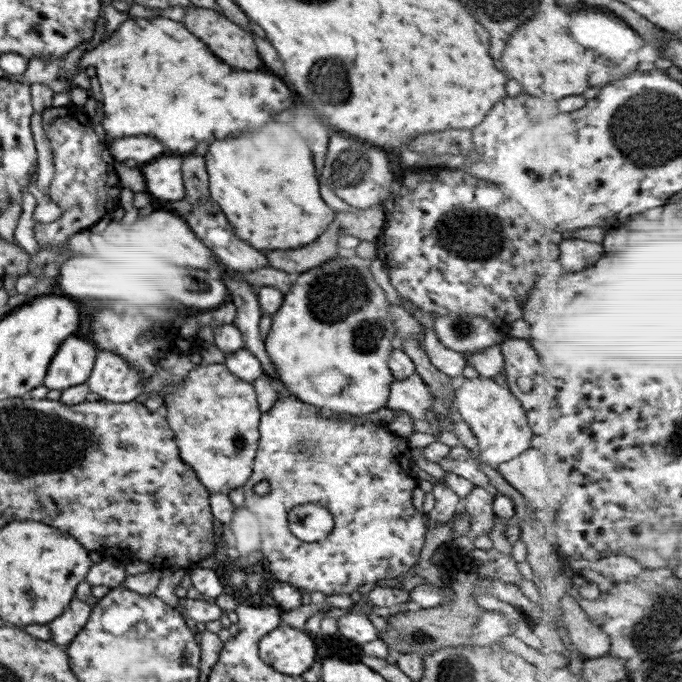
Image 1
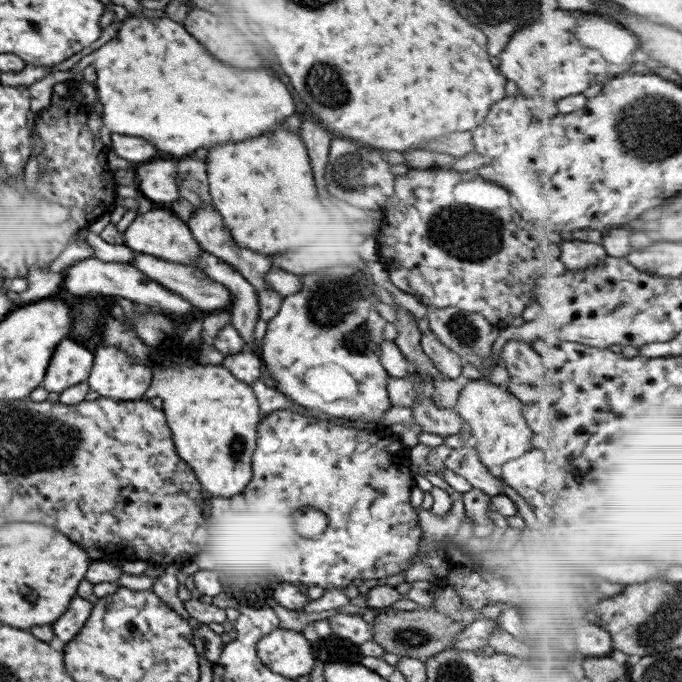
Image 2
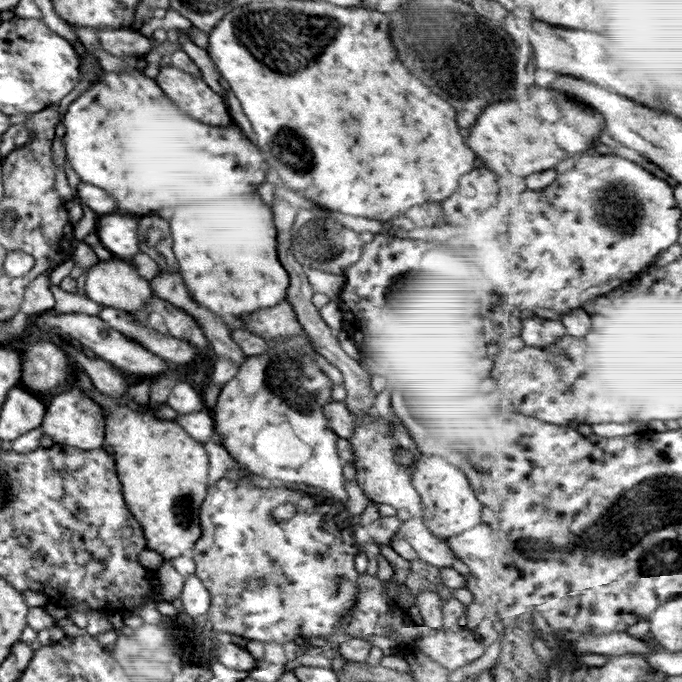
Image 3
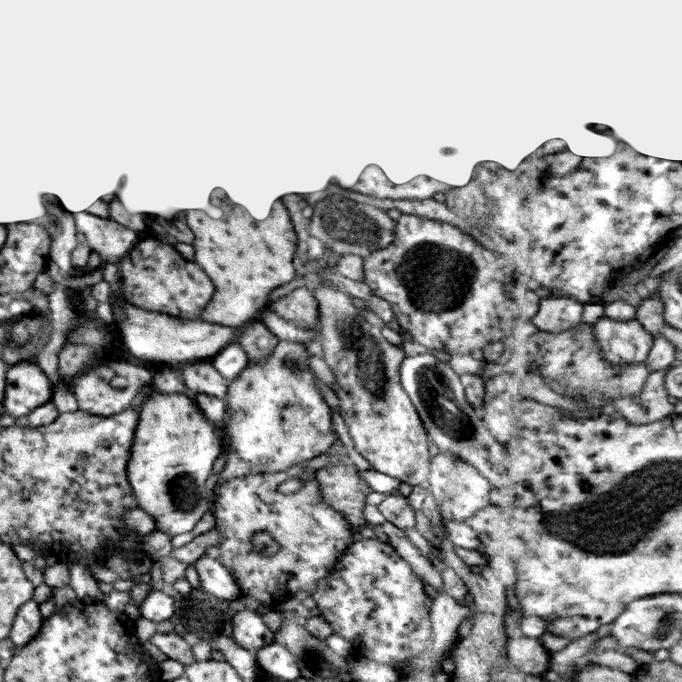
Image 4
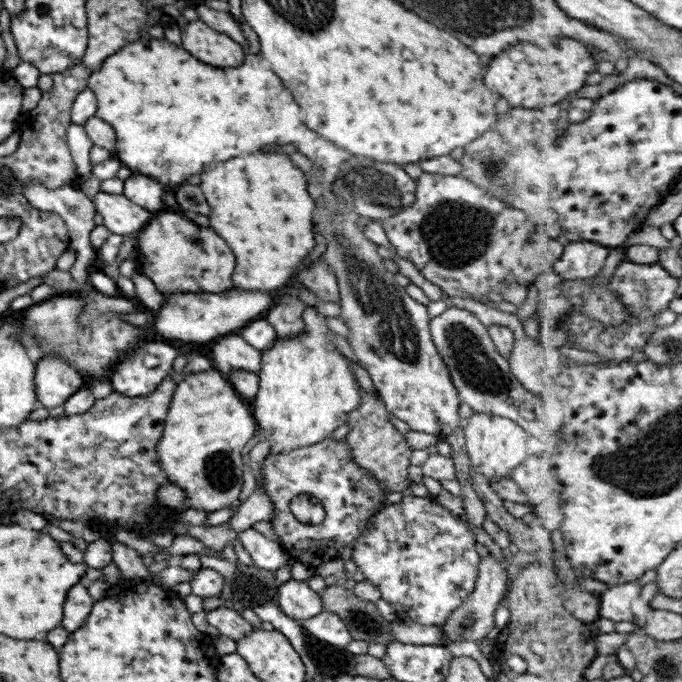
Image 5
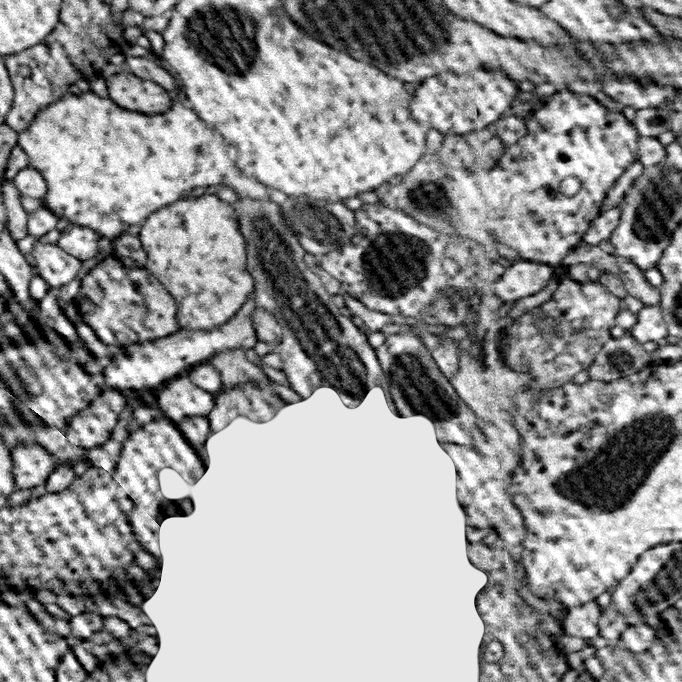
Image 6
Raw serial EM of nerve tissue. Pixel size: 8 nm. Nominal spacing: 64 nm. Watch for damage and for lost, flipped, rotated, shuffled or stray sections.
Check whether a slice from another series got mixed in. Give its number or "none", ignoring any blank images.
none

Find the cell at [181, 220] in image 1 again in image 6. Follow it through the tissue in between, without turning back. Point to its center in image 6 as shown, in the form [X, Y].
[60, 269]

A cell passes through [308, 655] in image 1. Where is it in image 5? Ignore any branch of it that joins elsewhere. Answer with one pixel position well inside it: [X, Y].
[272, 657]

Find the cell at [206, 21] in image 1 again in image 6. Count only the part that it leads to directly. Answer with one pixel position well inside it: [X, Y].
[131, 92]

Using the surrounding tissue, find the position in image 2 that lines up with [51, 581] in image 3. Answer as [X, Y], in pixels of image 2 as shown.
[106, 532]

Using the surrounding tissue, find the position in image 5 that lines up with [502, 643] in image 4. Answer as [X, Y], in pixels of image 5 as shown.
[552, 591]

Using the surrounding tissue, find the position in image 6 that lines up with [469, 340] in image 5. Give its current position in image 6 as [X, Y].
[416, 367]

